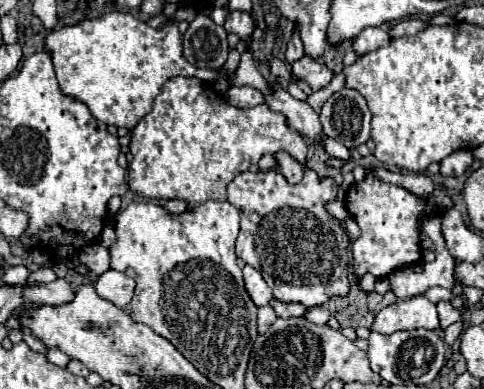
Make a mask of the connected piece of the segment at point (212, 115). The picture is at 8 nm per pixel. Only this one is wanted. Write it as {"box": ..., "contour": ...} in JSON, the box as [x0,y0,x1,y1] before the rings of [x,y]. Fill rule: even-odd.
{"box":[128,76,306,208],"contour":[[[178,76],[168,80],[162,92],[156,96],[152,110],[140,118],[138,124],[128,130],[128,134],[130,152],[134,156],[128,166],[130,190],[144,198],[182,198],[190,208],[196,208],[204,200],[226,200],[226,186],[234,180],[234,176],[246,172],[252,164],[258,164],[264,154],[286,150],[296,162],[302,166],[306,164],[306,142],[302,134],[286,124],[284,116],[272,112],[266,104],[248,110],[230,106],[210,84],[204,84],[196,78]]]}

